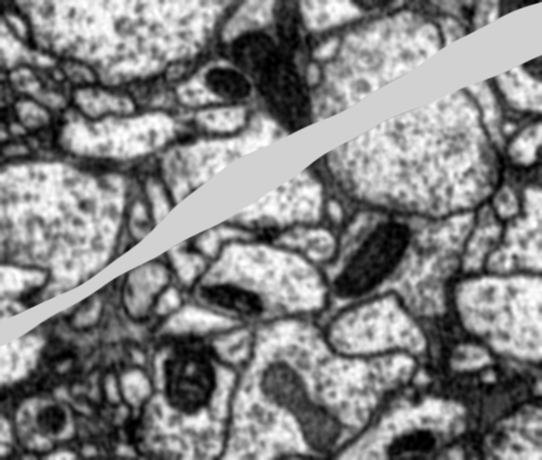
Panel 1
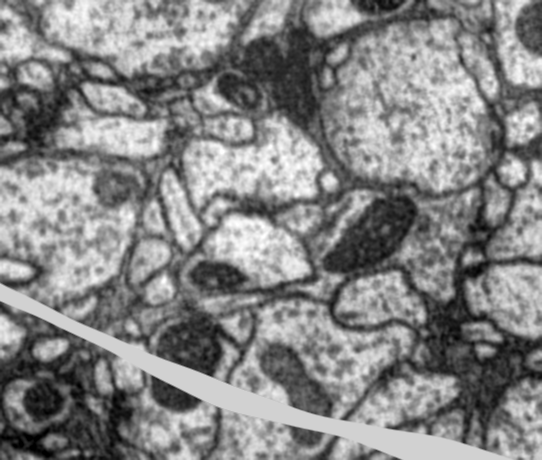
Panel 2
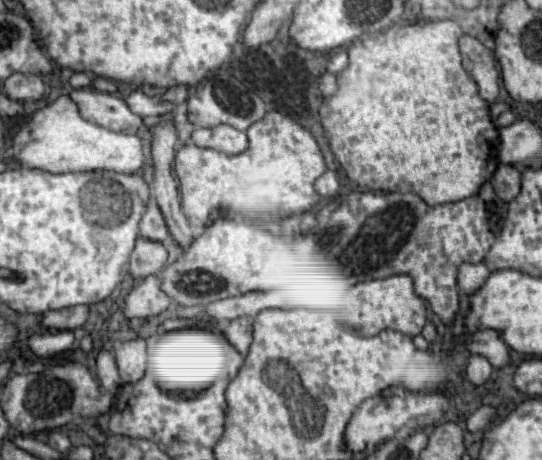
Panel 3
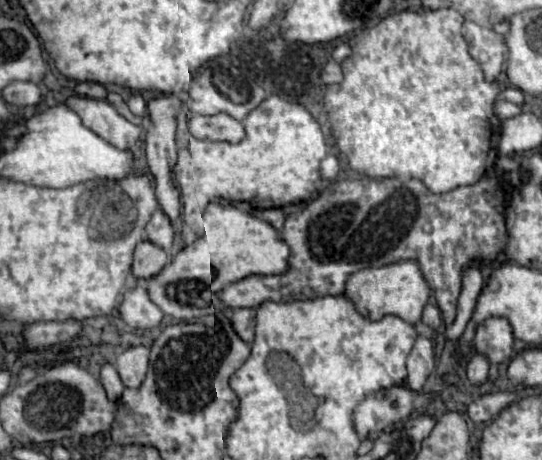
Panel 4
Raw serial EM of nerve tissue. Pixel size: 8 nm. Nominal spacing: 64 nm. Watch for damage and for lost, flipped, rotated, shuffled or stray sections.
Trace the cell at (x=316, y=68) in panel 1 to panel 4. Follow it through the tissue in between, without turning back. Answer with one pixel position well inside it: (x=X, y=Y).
(x=332, y=74)

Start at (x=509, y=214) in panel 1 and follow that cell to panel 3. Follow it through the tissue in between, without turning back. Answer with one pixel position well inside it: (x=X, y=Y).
(x=507, y=181)

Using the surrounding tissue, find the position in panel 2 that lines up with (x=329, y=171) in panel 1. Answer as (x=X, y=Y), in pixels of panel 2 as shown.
(x=325, y=151)

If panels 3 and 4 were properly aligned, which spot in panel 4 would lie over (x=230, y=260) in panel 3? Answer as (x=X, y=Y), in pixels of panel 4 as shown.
(x=230, y=249)

